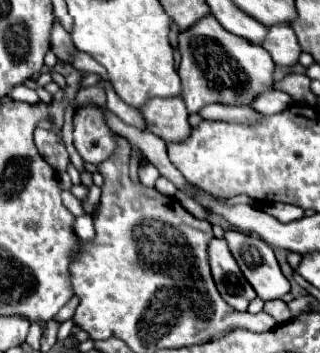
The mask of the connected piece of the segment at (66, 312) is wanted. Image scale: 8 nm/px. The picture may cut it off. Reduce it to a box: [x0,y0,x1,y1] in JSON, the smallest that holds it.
[58,295,78,323]

